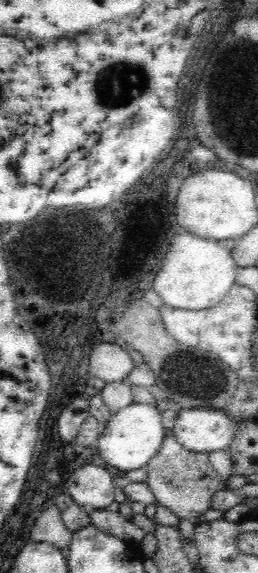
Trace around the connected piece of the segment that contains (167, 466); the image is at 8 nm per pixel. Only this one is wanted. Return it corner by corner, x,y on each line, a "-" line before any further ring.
166,429
166,435
158,453
146,465
146,483
156,503
174,512
180,519
196,521
200,514
210,509
210,502
215,491
224,488
224,482
212,468
208,453
194,453
184,449
170,429

